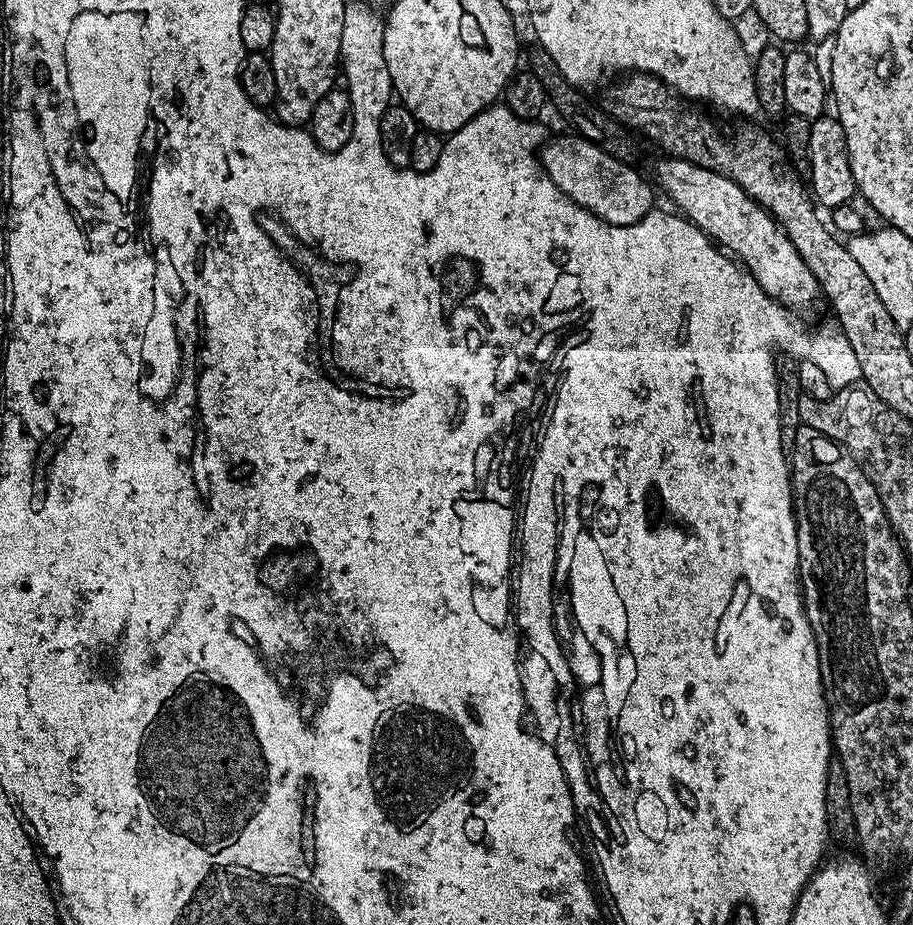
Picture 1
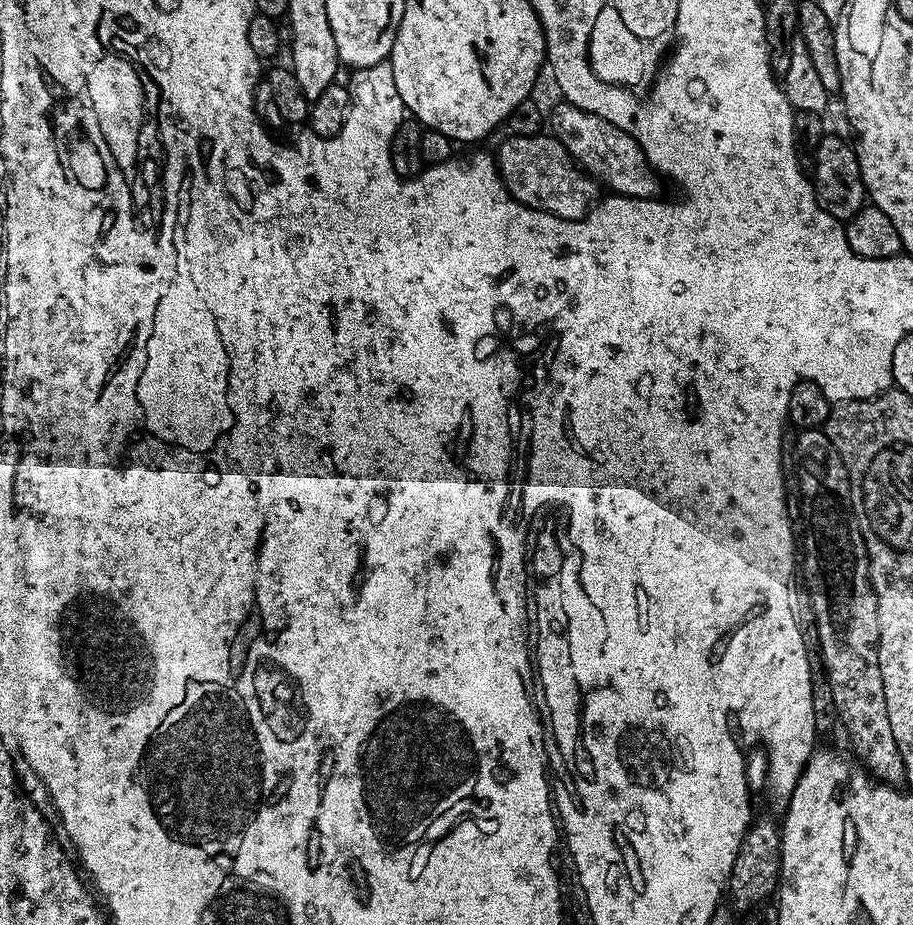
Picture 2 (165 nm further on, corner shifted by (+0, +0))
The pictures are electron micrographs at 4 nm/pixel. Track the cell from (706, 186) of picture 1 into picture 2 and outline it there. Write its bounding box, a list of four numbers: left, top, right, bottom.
[550,102,661,198]

